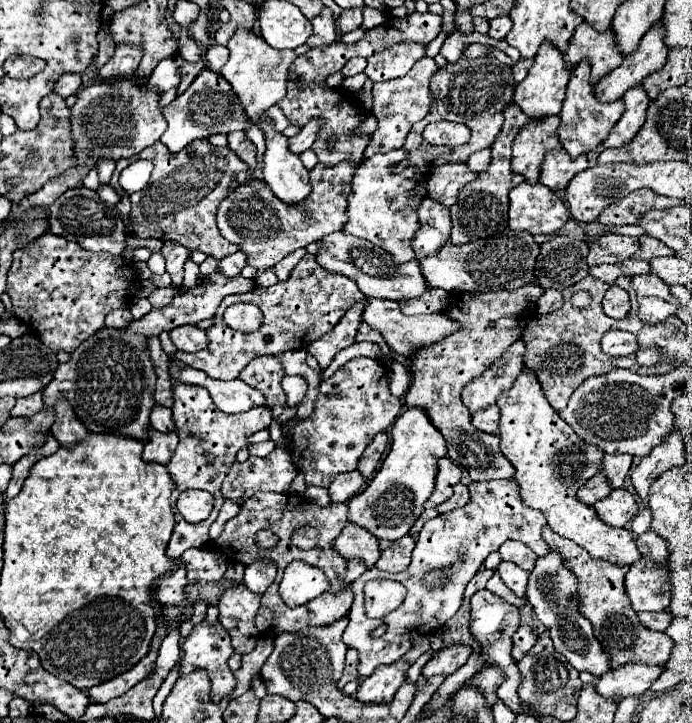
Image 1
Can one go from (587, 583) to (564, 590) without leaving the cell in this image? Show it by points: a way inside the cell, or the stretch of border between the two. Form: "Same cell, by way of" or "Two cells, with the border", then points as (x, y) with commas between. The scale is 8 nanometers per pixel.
Two cells, with the border (551, 550), (560, 554), (564, 565), (567, 565), (567, 568), (576, 576), (577, 587), (575, 594), (578, 600), (577, 610), (590, 621), (596, 638)

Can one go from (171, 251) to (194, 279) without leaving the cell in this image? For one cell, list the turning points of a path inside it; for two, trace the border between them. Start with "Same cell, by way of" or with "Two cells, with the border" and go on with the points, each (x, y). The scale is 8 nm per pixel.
Two cells, with the border (183, 286), (183, 266), (185, 265), (185, 262), (189, 258), (191, 258)

